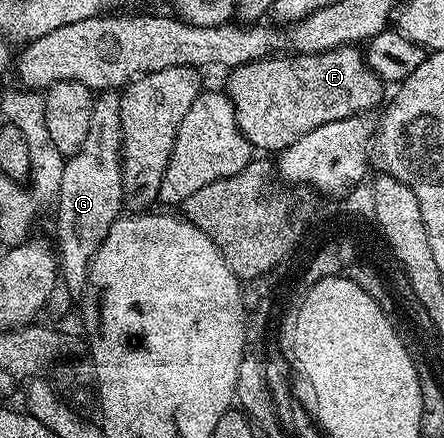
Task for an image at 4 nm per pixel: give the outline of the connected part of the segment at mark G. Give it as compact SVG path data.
M103 92L96 97L89 136L85 136L85 144L81 144L79 151L66 159L60 203L53 207L55 234L59 237L57 253L61 282L72 292L82 292L86 288L93 256L125 206L119 100L120 95L115 92Z

